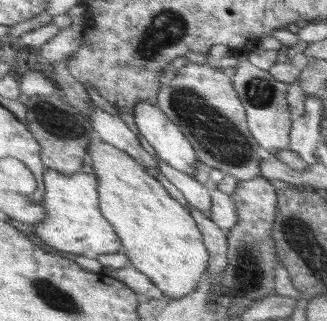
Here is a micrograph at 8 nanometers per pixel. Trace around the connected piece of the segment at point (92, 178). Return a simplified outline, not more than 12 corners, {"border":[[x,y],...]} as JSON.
{"border":[[44,173],[40,243],[84,255],[122,250],[94,173]]}

